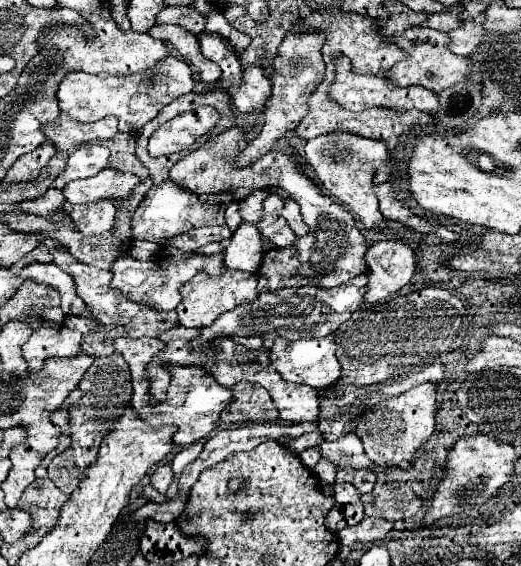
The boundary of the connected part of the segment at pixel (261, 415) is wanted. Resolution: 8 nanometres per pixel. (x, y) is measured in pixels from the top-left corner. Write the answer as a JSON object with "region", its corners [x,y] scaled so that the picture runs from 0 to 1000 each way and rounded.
{"region":[[[461,673],[445,684],[449,708],[426,730],[434,751],[466,747],[522,747],[534,742],[536,730],[514,691],[480,673]]]}

